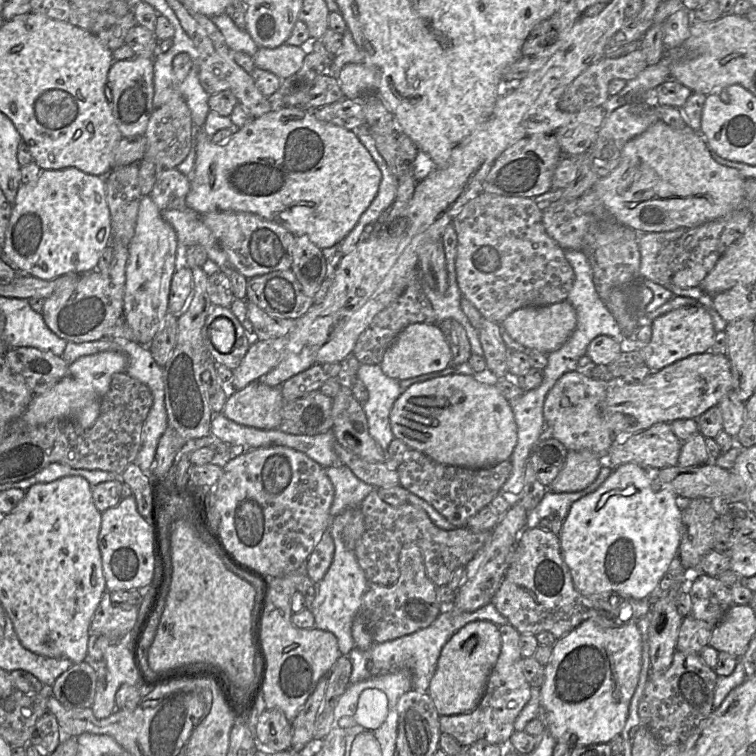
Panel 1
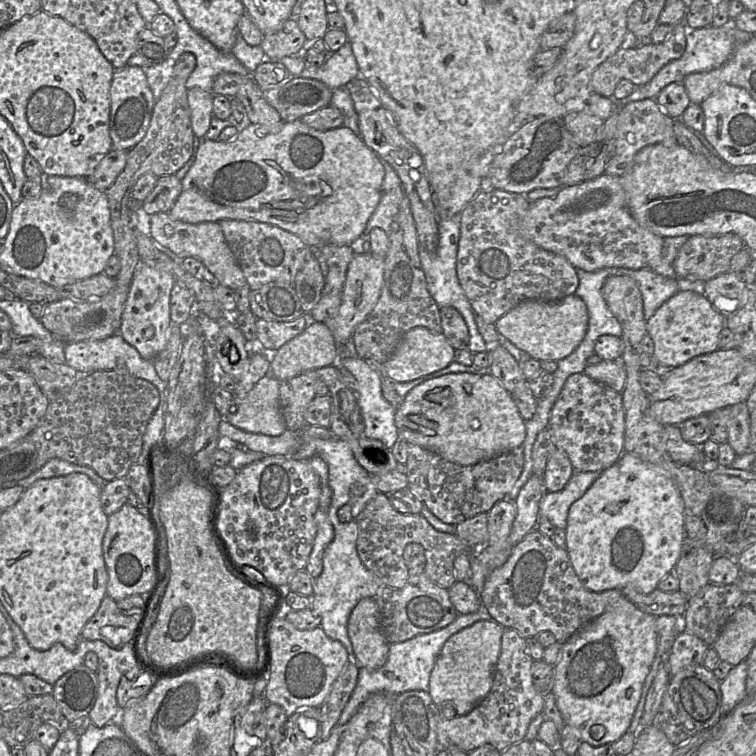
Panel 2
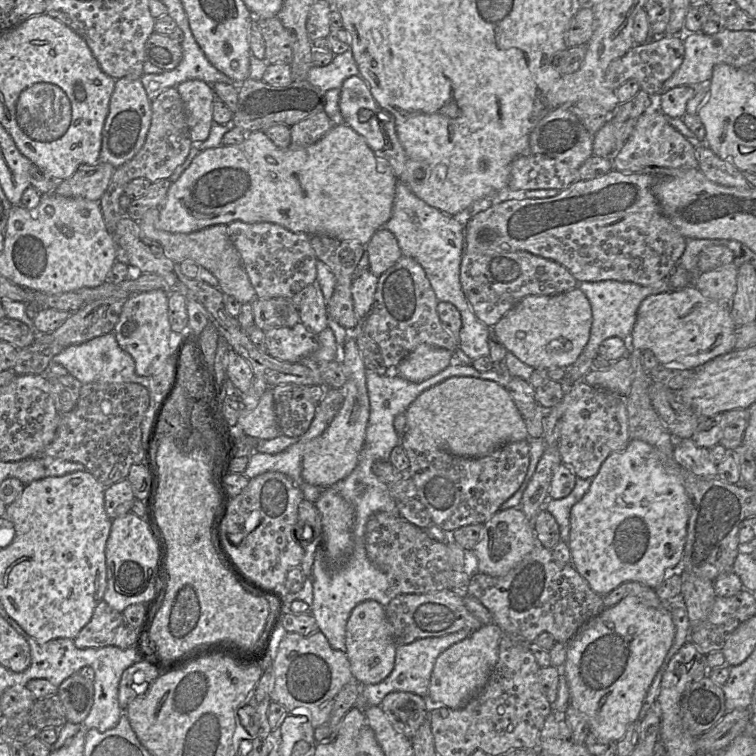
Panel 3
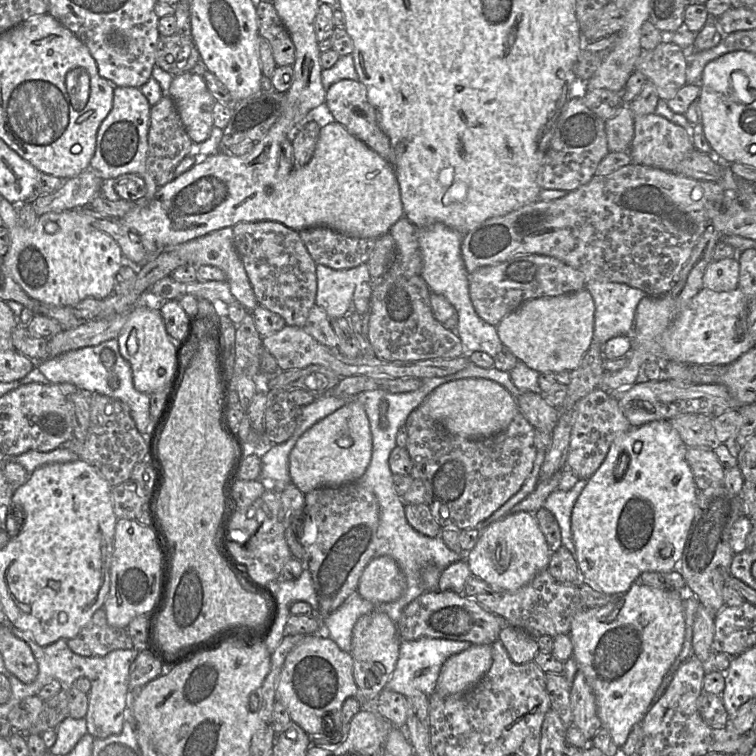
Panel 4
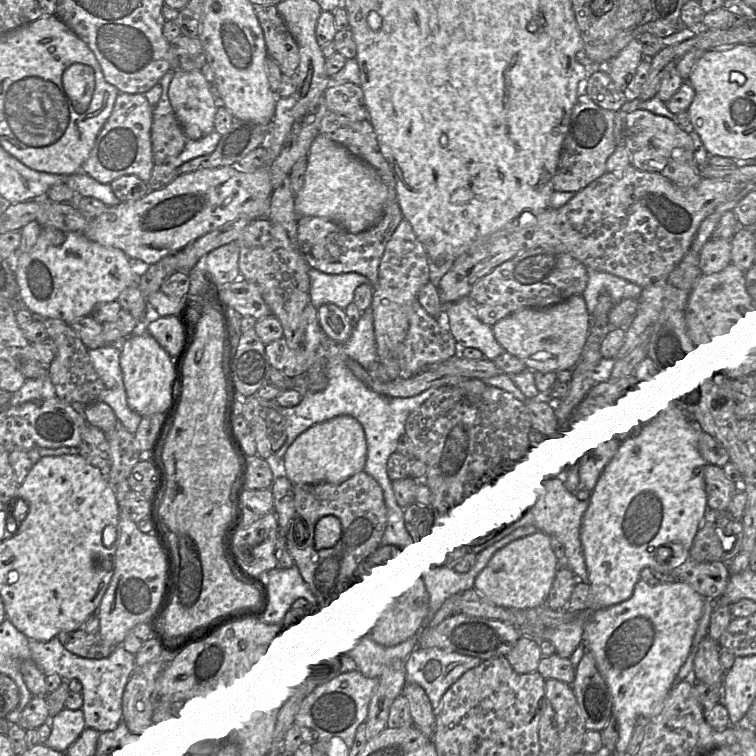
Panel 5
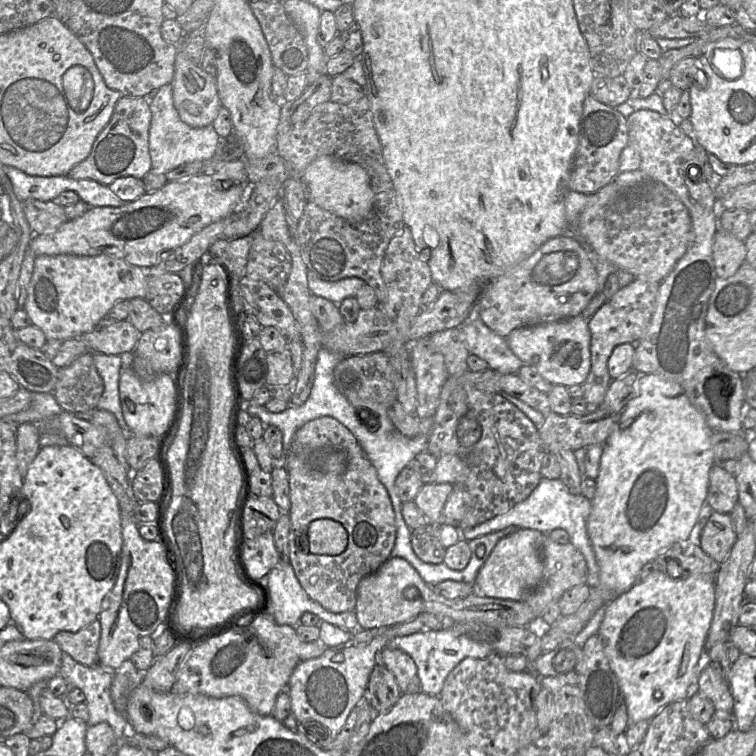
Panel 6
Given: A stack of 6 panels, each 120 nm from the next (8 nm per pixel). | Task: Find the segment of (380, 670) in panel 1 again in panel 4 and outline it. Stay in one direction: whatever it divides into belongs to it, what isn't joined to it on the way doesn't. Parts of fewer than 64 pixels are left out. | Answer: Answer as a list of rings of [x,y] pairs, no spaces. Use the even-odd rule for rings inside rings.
[[[420,638],[413,641],[401,641],[399,656],[389,681],[384,689],[398,692],[404,696],[424,694],[428,697],[436,691],[436,683],[444,662],[452,655],[469,649],[472,643],[446,639]]]

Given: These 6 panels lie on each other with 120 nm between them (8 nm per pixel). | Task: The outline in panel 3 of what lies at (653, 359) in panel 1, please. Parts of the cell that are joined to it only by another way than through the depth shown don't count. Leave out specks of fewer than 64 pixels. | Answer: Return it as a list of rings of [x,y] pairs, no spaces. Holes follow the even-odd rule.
[[[689,285],[680,290],[650,295],[641,302],[629,339],[629,349],[651,350],[665,368],[680,365],[684,369],[697,369],[734,350],[735,329],[730,308]]]

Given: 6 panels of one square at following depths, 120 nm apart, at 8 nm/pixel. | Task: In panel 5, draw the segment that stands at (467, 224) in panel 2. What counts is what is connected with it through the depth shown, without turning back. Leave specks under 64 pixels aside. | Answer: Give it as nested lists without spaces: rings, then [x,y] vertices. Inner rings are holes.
[[[539,247],[525,251],[496,267],[474,285],[469,298],[472,299],[480,319],[494,327],[502,319],[520,311],[550,311],[587,300],[591,290],[591,278],[591,269],[578,258],[553,248]]]

